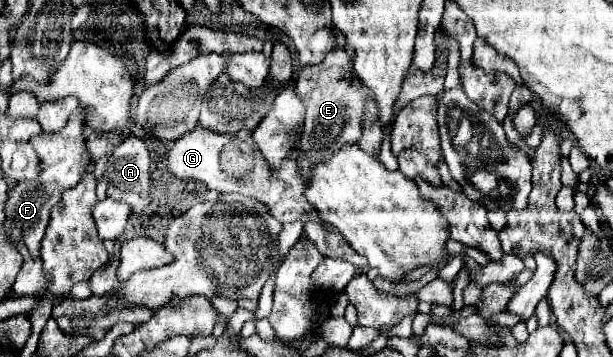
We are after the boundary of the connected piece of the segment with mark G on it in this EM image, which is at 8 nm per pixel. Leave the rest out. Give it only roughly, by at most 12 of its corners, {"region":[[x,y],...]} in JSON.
{"region":[[197,125],[163,165],[219,193],[265,203],[281,223],[311,205],[293,159],[271,169],[237,135]]}

